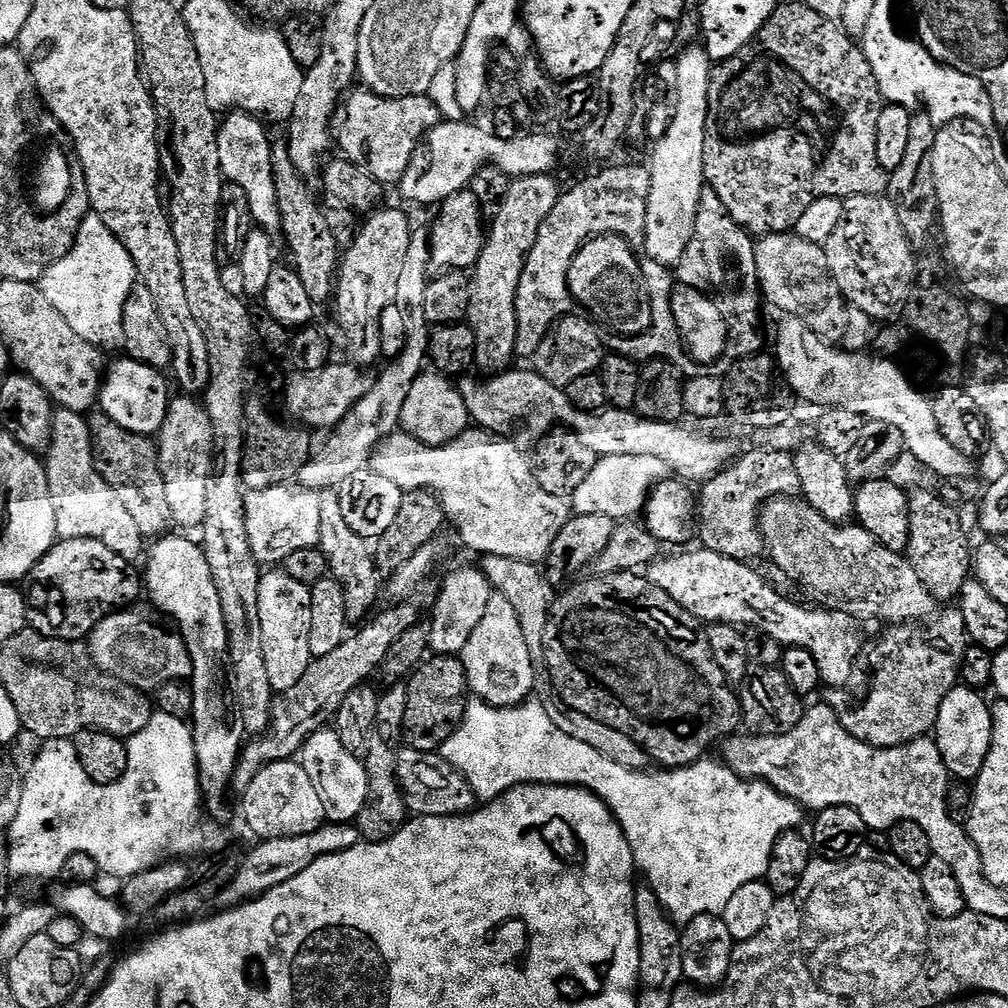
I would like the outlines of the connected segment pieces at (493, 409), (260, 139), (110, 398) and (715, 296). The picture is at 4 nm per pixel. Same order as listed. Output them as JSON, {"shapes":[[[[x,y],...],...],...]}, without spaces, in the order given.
{"shapes":[[[[509,369],[504,373],[497,373],[489,377],[488,382],[474,379],[474,376],[463,377],[457,388],[466,402],[469,419],[484,431],[492,432],[496,436],[506,437],[512,444],[518,446],[520,452],[529,453],[533,451],[546,436],[557,426],[566,427],[574,432],[587,449],[594,456],[651,456],[660,459],[669,468],[669,471],[676,473],[683,481],[690,484],[705,483],[716,476],[726,465],[729,465],[738,455],[737,444],[726,438],[714,438],[702,436],[698,432],[688,430],[679,423],[660,423],[650,419],[644,419],[631,409],[604,408],[597,413],[579,411],[569,400],[567,393],[556,388],[553,383],[542,378],[539,372],[530,369],[518,370]]],[[[232,110],[224,117],[218,128],[218,158],[221,173],[227,183],[237,184],[242,186],[242,190],[246,190],[247,215],[253,216],[257,220],[255,223],[267,233],[279,233],[280,207],[278,194],[275,193],[274,170],[271,164],[273,141],[268,140],[266,130],[268,128],[248,112]]],[[[123,358],[109,367],[100,390],[99,407],[103,415],[109,416],[118,426],[134,434],[155,437],[166,422],[170,393],[164,381],[165,373],[131,358]]],[[[709,188],[702,191],[694,238],[676,266],[676,278],[683,287],[703,292],[717,304],[728,330],[728,342],[723,355],[725,361],[735,362],[763,349],[760,347],[764,344],[764,336],[758,330],[762,293],[757,278],[755,241],[744,228],[734,222],[722,200]]]]}

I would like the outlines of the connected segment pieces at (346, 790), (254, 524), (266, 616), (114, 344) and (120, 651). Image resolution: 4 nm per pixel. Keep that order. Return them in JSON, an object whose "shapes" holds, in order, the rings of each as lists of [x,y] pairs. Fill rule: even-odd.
{"shapes":[[[[325,726],[310,735],[302,745],[300,763],[311,780],[316,783],[324,799],[324,815],[333,824],[350,824],[359,821],[372,794],[365,761],[346,750],[335,727]]],[[[287,483],[262,491],[249,491],[245,495],[244,509],[247,512],[247,536],[251,548],[256,560],[263,565],[282,564],[294,552],[319,545],[314,538],[304,538],[312,532],[316,518],[321,518],[319,497],[313,491],[305,491],[299,484]]],[[[283,570],[267,571],[260,579],[259,620],[262,622],[263,657],[266,658],[271,688],[275,693],[283,694],[299,684],[314,659],[310,650],[310,630],[313,628],[311,587],[290,578]]],[[[89,214],[72,249],[57,264],[50,265],[38,287],[46,294],[46,302],[66,318],[78,338],[86,338],[86,342],[101,350],[120,350],[124,347],[124,307],[138,283],[138,273],[126,246],[115,234],[104,240],[106,227],[102,218]]],[[[117,610],[93,630],[91,635],[96,638],[96,653],[91,656],[100,656],[97,667],[145,694],[167,684],[187,681],[192,674],[189,641],[179,631],[168,629],[159,615],[132,611]]]]}

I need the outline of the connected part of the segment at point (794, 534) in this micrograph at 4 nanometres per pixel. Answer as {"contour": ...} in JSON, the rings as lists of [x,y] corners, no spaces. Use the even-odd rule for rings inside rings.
{"contour":[[[803,499],[769,500],[760,515],[760,532],[764,536],[767,555],[769,557],[772,555],[771,563],[786,570],[786,574],[794,578],[797,589],[812,596],[813,605],[826,608],[830,612],[841,612],[861,621],[885,620],[886,623],[892,624],[888,626],[908,626],[913,622],[928,622],[937,615],[937,600],[930,594],[930,590],[926,590],[926,586],[922,586],[922,578],[918,578],[914,566],[907,558],[879,544],[862,527],[835,524],[822,518],[822,514],[818,514],[818,510],[811,508]]]}

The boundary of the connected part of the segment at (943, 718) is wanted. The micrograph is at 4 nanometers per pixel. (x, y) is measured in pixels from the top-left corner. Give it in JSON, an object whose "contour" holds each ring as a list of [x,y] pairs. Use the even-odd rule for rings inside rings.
{"contour":[[[957,686],[940,703],[934,739],[944,765],[960,782],[975,781],[992,750],[992,710],[989,701],[984,701],[982,697],[984,696],[979,691],[967,686]]]}

